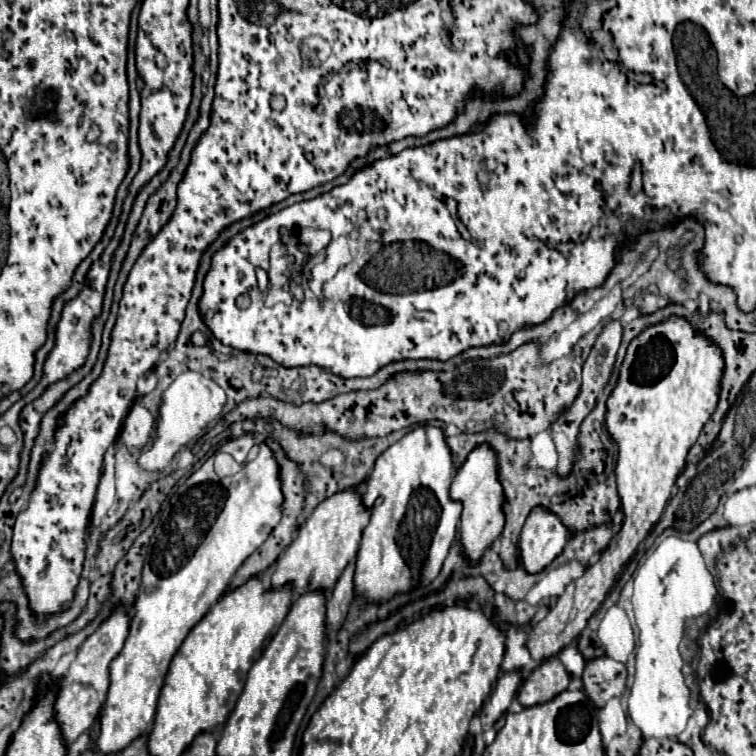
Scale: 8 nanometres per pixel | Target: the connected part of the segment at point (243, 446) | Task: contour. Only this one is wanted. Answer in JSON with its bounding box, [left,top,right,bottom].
[221,434,255,462]

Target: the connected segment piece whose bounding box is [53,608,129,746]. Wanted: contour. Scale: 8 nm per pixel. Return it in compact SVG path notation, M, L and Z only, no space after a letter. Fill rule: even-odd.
M117 608L109 620L105 620L81 646L77 658L69 666L67 674L61 678L57 688L57 700L53 704L55 716L53 720L61 728L63 744L73 744L83 732L91 730L91 726L97 722L99 710L105 702L107 688L109 688L109 664L123 648L123 642L129 632L129 614L125 608Z

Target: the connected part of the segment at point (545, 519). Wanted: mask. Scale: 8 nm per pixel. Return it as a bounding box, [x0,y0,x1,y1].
[519,508,569,574]

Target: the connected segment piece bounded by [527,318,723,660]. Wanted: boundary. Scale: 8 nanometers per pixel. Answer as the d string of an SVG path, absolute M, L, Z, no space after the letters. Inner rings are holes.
M669 318L657 326L649 326L631 340L619 370L617 388L607 400L607 430L619 444L615 476L623 524L599 560L587 566L585 574L565 588L557 604L529 634L527 648L533 660L557 656L581 634L587 620L599 610L613 588L621 568L661 520L677 474L685 466L685 456L715 412L721 372L721 350L695 334L685 318Z

